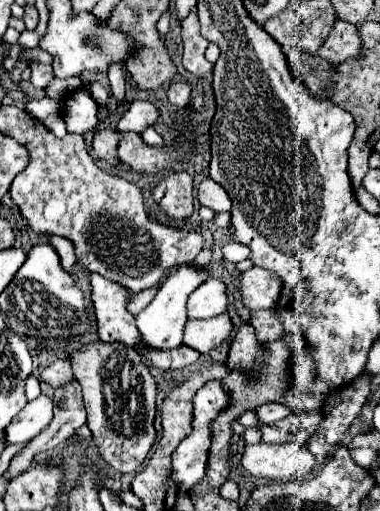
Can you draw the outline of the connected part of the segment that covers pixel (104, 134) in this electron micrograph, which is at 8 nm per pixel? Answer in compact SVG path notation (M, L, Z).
M105 127L105 129L99 129L93 137L93 151L99 159L107 161L109 165L119 165L119 157L117 157L117 143L119 143L119 135L121 131L119 129L113 129L113 127Z

